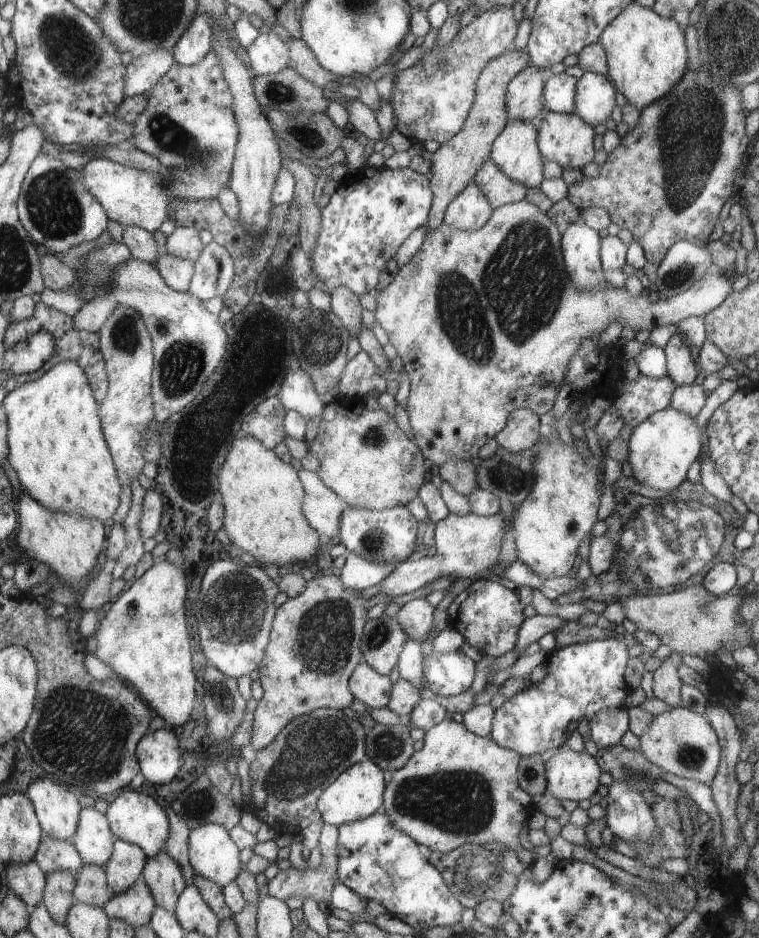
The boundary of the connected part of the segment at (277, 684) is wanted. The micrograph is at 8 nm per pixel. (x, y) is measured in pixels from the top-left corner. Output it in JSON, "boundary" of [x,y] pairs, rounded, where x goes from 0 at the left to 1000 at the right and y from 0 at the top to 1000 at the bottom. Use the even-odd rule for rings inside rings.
{"boundary":[[[414,607],[412,615],[406,619],[403,629],[398,629],[395,635],[381,638],[364,649],[350,700],[344,713],[340,714],[343,719],[340,727],[344,728],[348,740],[336,757],[332,791],[329,791],[337,802],[348,800],[369,785],[372,777],[381,770],[397,762],[412,760],[419,756],[453,757],[466,748],[460,725],[480,700],[474,695],[474,680],[481,671],[485,640],[477,635],[476,630],[456,626],[441,608],[428,610]]]}

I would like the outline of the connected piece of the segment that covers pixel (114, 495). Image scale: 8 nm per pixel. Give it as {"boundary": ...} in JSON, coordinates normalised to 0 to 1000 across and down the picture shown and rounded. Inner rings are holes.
{"boundary":[[[84,384],[78,386],[69,392],[62,391],[55,396],[55,401],[45,407],[37,407],[37,409],[29,409],[24,412],[24,416],[18,416],[16,420],[11,421],[11,424],[4,429],[8,433],[8,439],[12,441],[12,461],[13,461],[13,491],[18,501],[22,504],[26,513],[29,525],[40,527],[42,531],[54,535],[63,544],[71,546],[79,546],[79,548],[99,548],[116,550],[116,553],[125,552],[137,557],[142,552],[148,552],[150,544],[155,542],[155,529],[158,529],[158,512],[155,512],[155,503],[153,503],[153,495],[148,486],[145,486],[145,480],[137,465],[134,465],[134,455],[132,446],[129,446],[130,429],[126,421],[123,419],[121,409],[117,407],[117,402],[112,398],[112,393],[101,386],[95,384]]]}

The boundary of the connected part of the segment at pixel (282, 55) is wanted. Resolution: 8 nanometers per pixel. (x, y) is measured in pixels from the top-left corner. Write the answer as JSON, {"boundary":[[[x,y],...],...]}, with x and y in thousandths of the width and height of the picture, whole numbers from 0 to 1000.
{"boundary":[[[349,35],[341,36],[332,48],[324,52],[324,58],[337,79],[357,80],[379,72],[382,67],[379,52],[379,48],[364,36]]]}

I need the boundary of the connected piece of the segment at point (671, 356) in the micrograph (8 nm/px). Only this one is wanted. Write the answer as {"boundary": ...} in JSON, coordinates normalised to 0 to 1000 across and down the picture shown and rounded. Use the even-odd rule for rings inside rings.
{"boundary":[[[888,355],[874,371],[877,378],[877,394],[880,401],[891,410],[910,410],[921,399],[921,390],[912,382],[908,369],[901,365],[899,357]]]}

